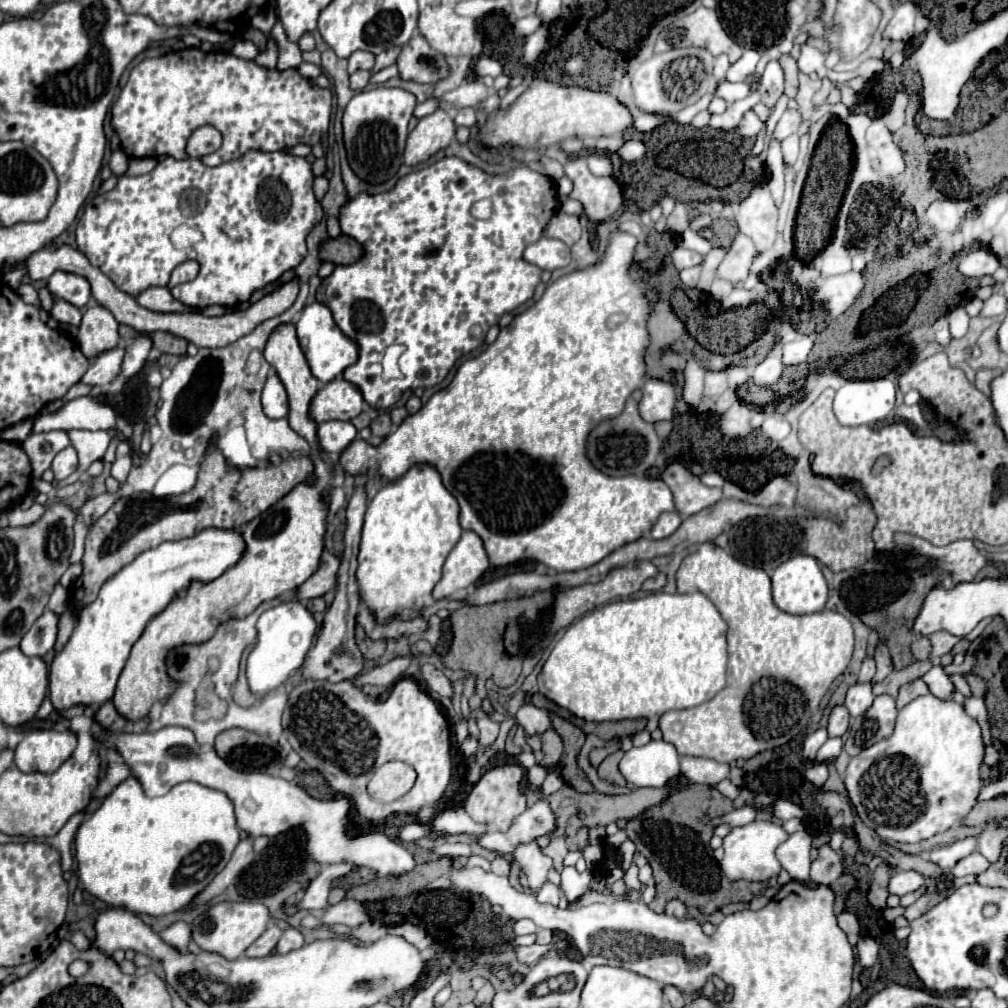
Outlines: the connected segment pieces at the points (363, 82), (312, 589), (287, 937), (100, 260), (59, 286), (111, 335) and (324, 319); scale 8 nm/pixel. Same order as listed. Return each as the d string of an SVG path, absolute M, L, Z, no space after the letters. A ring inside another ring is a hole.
M356 71L350 75L350 87L354 91L360 91L368 85L368 79L370 79L370 71Z
M324 549L316 573L314 573L310 579L306 579L300 587L296 587L294 599L304 603L304 601L308 601L308 599L312 599L312 597L320 597L320 595L324 595L326 591L334 589L338 563L340 563L340 561L338 561L328 549Z
M286 929L276 945L276 951L278 953L290 953L294 949L300 949L304 945L304 937L298 929Z
M206 125L194 131L188 139L188 159L176 161L174 157L164 157L154 171L138 177L122 175L112 191L96 195L86 203L82 217L76 227L78 251L88 257L88 261L98 267L112 283L128 293L140 295L148 287L166 285L170 273L184 261L198 261L200 271L194 281L174 287L174 297L188 307L204 309L210 305L236 307L250 299L256 289L276 281L284 271L296 267L306 255L306 237L324 217L324 209L314 195L314 173L312 165L304 157L296 157L284 151L262 153L248 151L238 161L228 161L218 167L206 167L202 157L214 153L220 147L218 129ZM178 225L192 225L202 233L202 241L186 249L178 249L170 235Z
M56 271L48 279L48 289L54 299L66 299L76 307L84 307L90 299L90 283L76 273Z
M100 305L88 309L78 327L76 343L88 359L94 359L104 351L114 349L120 343L118 321L108 309Z
M312 303L312 305L304 307L300 319L296 321L296 331L298 331L300 347L302 347L302 351L304 351L306 359L308 359L310 371L322 383L332 381L348 365L352 365L358 359L358 347L356 347L356 343L352 339L348 339L346 335L342 335L342 331L334 323L332 311L326 305L322 305L322 303Z

